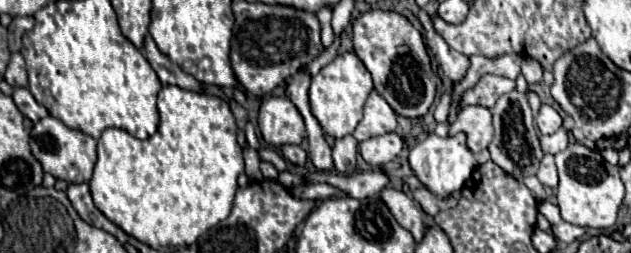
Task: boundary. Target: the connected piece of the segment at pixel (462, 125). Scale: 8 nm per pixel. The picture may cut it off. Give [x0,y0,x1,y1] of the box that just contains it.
[450,105,494,153]

